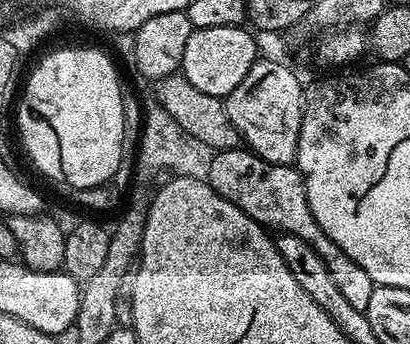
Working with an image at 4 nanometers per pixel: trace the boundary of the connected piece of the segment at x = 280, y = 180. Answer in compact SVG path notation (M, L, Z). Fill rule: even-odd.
M233 147L229 151L214 154L207 181L211 189L219 193L219 197L227 197L231 205L243 209L243 213L247 213L247 217L255 220L260 227L273 233L303 237L303 241L307 241L307 245L311 245L311 249L323 257L323 265L327 265L327 270L331 272L335 285L339 285L343 297L347 297L355 309L365 312L375 285L365 270L360 265L355 265L355 261L351 261L351 257L347 257L347 253L343 253L343 249L339 249L339 245L327 237L319 221L315 221L311 205L307 205L305 179L296 166L272 163L248 149Z

